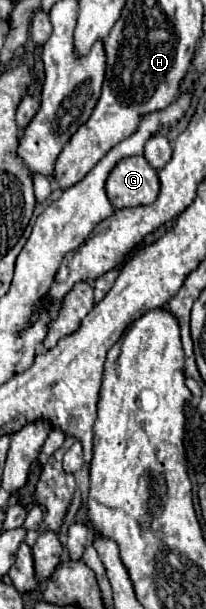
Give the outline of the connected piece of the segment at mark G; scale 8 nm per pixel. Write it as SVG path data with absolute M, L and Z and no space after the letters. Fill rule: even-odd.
M143 156L125 158L107 178L107 196L115 208L151 204L159 196L159 176Z

